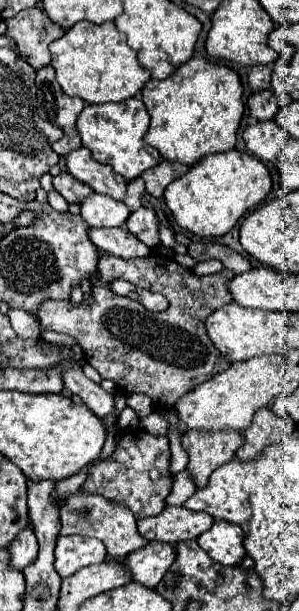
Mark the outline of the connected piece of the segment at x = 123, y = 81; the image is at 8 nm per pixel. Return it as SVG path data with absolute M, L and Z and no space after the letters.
M78 22L62 38L50 44L50 52L56 80L64 94L80 96L88 104L122 102L132 98L150 80L148 70L140 66L136 52L126 44L124 34L118 32L114 22Z

